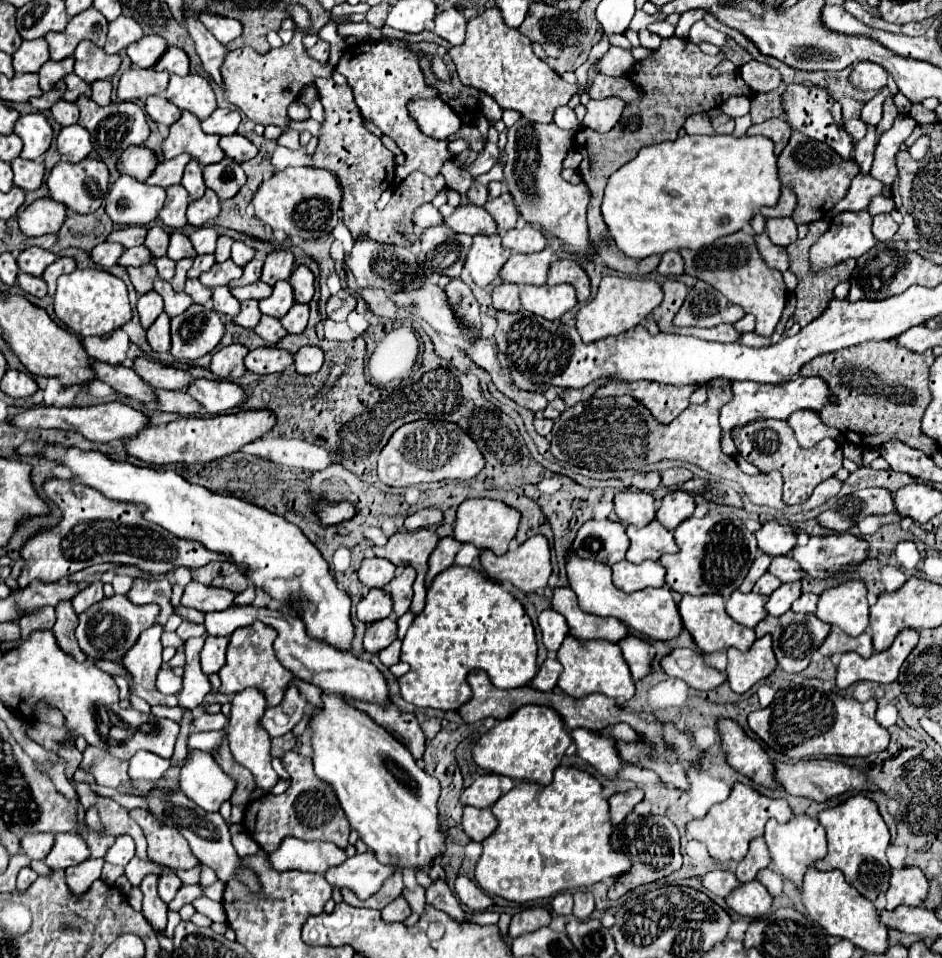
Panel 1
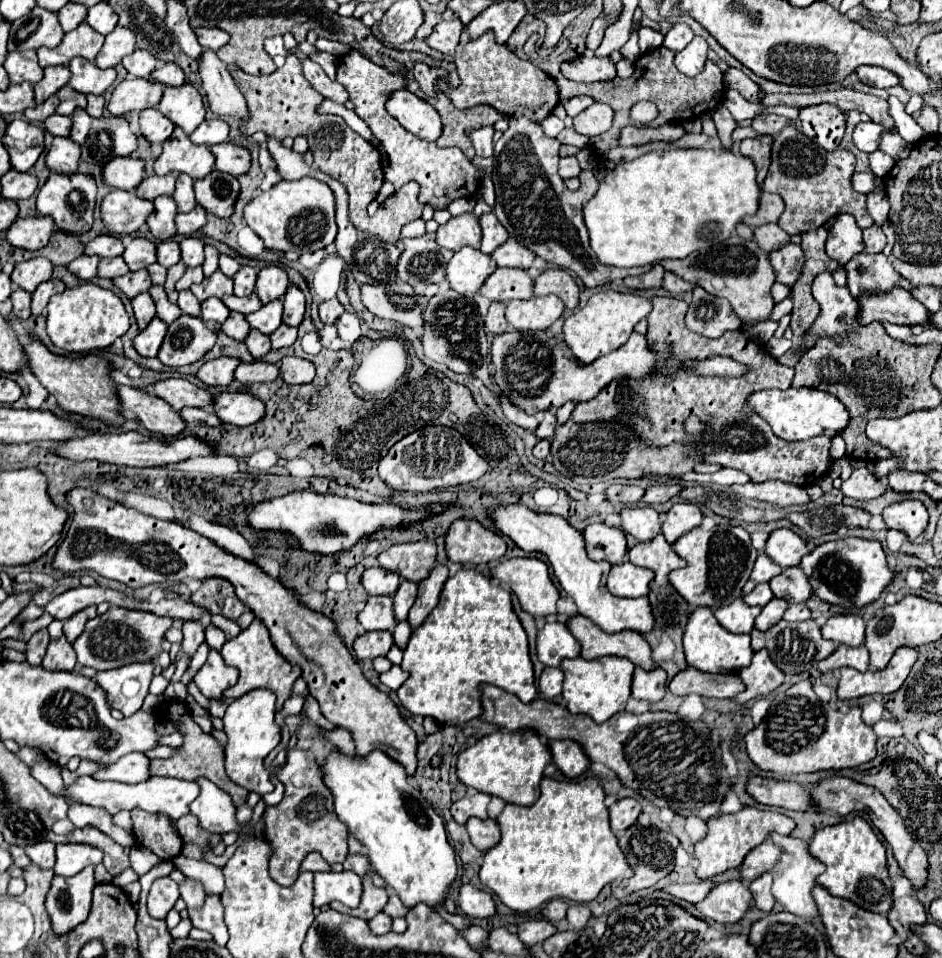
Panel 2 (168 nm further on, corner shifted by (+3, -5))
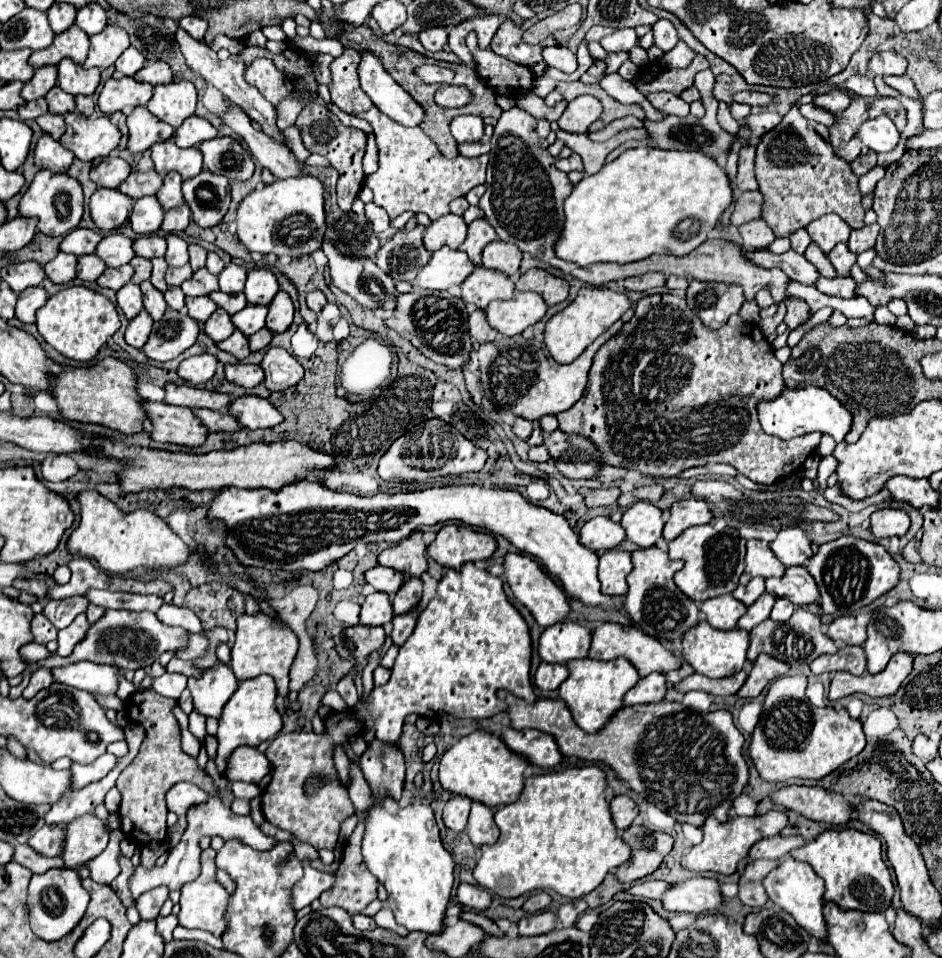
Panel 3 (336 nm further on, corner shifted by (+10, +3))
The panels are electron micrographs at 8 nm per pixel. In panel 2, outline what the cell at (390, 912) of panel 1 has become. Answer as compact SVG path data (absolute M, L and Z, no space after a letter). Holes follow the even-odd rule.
M379 912L373 920L369 920L369 928L375 932L375 934L387 934L391 930L391 918L383 912Z

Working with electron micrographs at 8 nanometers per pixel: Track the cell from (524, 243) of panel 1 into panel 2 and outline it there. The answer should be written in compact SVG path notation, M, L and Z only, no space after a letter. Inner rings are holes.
M507 240L505 244L501 244L491 258L497 262L497 266L509 266L509 268L521 268L521 270L529 270L535 254L529 252L525 246L521 246L515 240Z

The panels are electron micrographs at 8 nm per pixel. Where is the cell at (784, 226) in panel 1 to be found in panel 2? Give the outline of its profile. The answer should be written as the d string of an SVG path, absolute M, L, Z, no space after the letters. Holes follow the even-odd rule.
M765 224L753 230L753 240L763 252L773 252L785 244L789 244L789 234L781 230L777 224Z

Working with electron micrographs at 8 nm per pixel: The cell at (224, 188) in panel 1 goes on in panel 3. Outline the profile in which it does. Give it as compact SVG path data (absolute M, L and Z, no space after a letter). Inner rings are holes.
M202 170L198 176L184 180L182 194L198 226L210 228L224 218L230 204L230 196L226 196L228 188L230 180L210 170Z

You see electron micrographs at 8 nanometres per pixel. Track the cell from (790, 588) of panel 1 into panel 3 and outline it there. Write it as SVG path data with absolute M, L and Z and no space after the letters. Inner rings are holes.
M764 592L752 606L748 606L748 612L740 618L738 628L750 632L754 626L758 626L762 620L766 620L770 616L770 610L772 610L774 602L776 602L776 598L770 596L768 592Z

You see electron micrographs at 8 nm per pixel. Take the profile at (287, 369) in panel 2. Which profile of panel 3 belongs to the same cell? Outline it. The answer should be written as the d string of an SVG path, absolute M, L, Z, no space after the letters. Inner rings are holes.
M268 348L262 364L264 368L264 382L270 390L286 390L294 384L298 384L304 376L304 368L300 362L288 354L284 348Z

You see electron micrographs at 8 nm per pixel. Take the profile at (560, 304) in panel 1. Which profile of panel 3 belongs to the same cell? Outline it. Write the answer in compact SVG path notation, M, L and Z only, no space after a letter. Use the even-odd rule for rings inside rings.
M516 292L510 300L490 302L486 316L492 328L504 336L514 336L540 322L546 310L548 306L538 292Z

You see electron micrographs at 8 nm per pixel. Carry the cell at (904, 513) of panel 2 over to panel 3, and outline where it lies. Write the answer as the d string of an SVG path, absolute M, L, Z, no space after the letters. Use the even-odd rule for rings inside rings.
M880 508L870 516L870 520L870 530L876 538L904 536L910 528L910 516L902 508Z

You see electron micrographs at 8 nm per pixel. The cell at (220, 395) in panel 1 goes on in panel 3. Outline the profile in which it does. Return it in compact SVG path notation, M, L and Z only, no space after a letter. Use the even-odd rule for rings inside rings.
M238 396L228 404L228 412L244 428L274 428L282 422L278 410L264 398L258 396Z

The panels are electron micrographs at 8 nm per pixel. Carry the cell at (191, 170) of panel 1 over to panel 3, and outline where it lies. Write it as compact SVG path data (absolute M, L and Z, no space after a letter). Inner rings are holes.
M168 172L164 176L164 184L158 190L158 194L156 194L156 198L160 200L164 210L176 208L176 206L180 206L184 202L180 186L182 186L182 176L178 176L178 172Z

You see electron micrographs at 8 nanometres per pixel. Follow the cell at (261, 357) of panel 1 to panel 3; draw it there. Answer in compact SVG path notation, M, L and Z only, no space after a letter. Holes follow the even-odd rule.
M244 362L226 364L224 372L226 372L228 382L240 384L244 388L252 388L264 380L264 372L260 364L244 364Z

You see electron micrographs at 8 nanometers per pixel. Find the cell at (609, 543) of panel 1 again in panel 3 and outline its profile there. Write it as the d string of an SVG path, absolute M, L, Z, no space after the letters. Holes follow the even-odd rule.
M596 516L588 520L580 530L580 542L590 550L612 550L624 538L624 528L606 516Z

